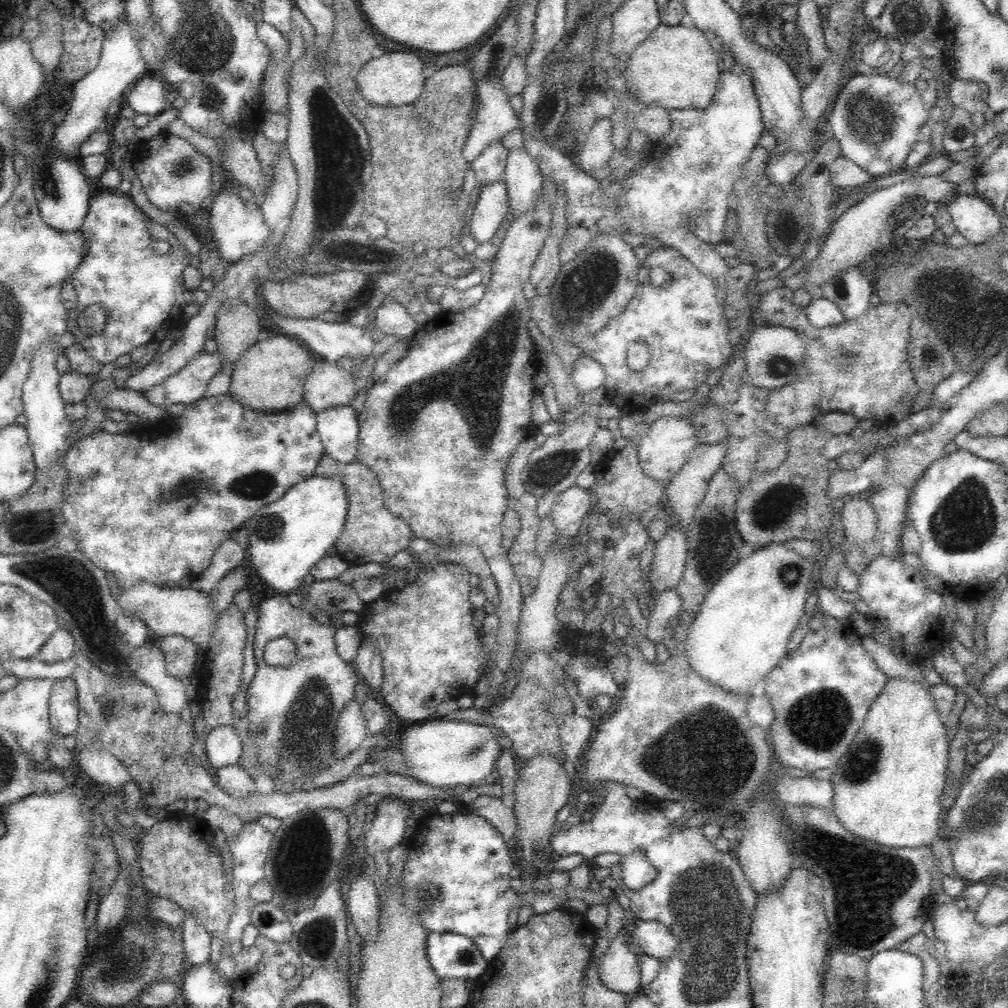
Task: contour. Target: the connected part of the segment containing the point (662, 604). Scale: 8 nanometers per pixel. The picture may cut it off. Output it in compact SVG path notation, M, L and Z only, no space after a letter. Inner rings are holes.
M675 589L654 595L645 636L655 645L660 644L669 636L669 630L674 624L676 616L682 613L681 604L682 601Z

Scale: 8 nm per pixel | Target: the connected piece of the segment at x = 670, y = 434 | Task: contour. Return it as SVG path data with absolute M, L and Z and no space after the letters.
M661 416L650 426L642 429L642 438L639 439L637 455L640 466L646 476L660 484L668 484L680 472L680 469L688 462L690 453L699 443L696 437L696 429L685 417Z

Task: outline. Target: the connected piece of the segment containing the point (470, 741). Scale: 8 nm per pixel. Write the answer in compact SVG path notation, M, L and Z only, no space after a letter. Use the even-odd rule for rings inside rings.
M433 717L413 723L400 732L399 751L406 759L408 777L422 785L440 790L450 790L456 786L470 787L484 784L492 776L501 753L497 731L486 724L476 724L450 717Z

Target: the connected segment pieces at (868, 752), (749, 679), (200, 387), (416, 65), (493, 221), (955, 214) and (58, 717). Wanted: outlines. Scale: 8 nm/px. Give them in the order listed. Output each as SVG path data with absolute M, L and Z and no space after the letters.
M890 678L885 690L880 694L879 698L872 704L867 712L862 728L858 730L858 734L854 737L852 744L844 753L836 768L834 775L830 778L833 784L833 795L831 798L831 809L839 818L841 825L854 836L864 838L871 843L880 844L892 849L900 848L920 848L920 846L929 846L934 840L940 838L940 824L944 821L944 811L941 805L941 794L945 785L945 780L949 762L949 741L945 721L942 721L939 712L934 705L934 699L930 695L930 685L927 682L912 682L911 680L902 680L901 678Z
M768 544L742 558L707 592L685 637L684 655L698 676L733 694L750 695L758 682L787 656L788 642L804 612L807 594L816 583L817 563L783 544Z
M202 350L178 374L148 390L146 397L156 405L190 405L202 398L206 386L222 366L222 355L218 350L213 353Z
M384 52L372 57L358 71L356 82L361 97L376 106L395 107L414 102L424 88L427 79L422 75L422 60L416 54L406 52Z
M503 181L484 185L466 232L482 244L490 242L509 213L508 192Z
M959 192L949 205L953 225L969 243L980 244L992 238L1001 228L1001 219L983 197Z
M74 677L54 679L49 701L48 716L56 734L68 737L75 734L79 725L79 703Z

